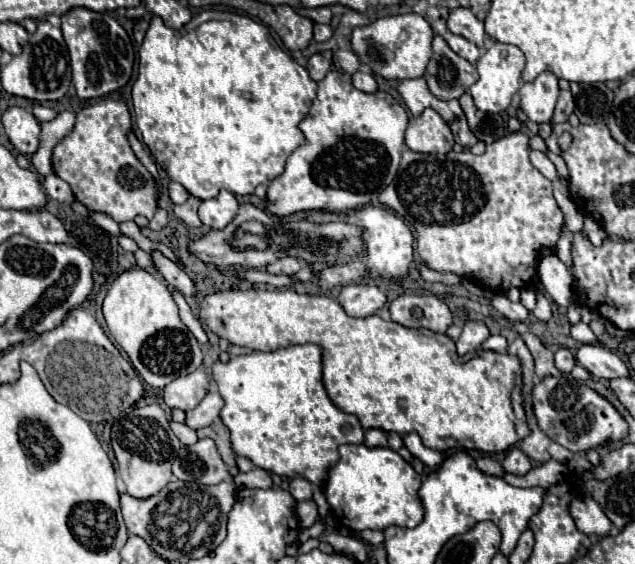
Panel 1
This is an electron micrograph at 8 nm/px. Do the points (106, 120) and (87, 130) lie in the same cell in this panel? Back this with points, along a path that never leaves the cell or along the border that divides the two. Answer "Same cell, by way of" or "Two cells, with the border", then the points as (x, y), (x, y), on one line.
Same cell, by way of (98, 131)

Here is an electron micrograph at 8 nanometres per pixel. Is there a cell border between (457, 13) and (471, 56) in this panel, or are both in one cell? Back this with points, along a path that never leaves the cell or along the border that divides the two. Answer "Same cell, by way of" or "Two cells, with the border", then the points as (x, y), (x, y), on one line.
Two cells, with the border (450, 35), (463, 36), (464, 38), (466, 38), (466, 40), (473, 42), (474, 44), (476, 44), (476, 46), (478, 46), (478, 48), (481, 49)

